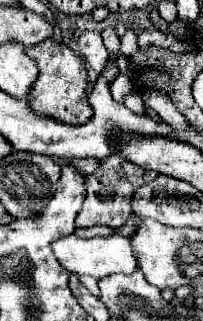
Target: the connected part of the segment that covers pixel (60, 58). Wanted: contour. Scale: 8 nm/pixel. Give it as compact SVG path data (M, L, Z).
M53 39L39 43L33 49L27 49L27 55L33 57L39 65L39 77L29 91L29 109L37 109L37 113L45 113L55 121L65 121L65 125L83 125L89 121L93 109L85 99L87 89L87 71L79 55L75 55L69 47L57 45Z

